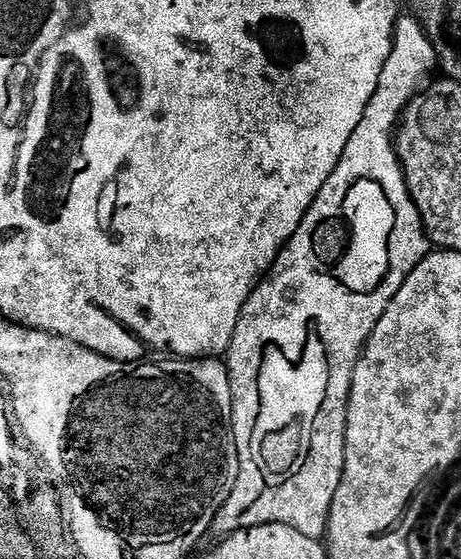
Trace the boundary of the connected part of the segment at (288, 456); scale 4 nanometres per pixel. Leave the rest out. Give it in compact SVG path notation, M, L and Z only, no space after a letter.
M399 16L397 28L394 30L394 42L392 51L384 63L384 71L380 71L380 83L376 83L376 91L364 111L364 119L360 119L360 127L356 127L350 134L348 143L344 147L344 155L340 155L340 163L329 170L328 183L315 197L308 212L304 215L300 228L296 235L290 239L284 255L275 258L274 265L265 278L259 281L258 286L250 292L250 298L244 303L240 319L236 323L236 331L232 335L232 343L224 357L226 370L230 372L230 390L232 391L232 424L234 424L234 442L238 452L238 478L228 495L228 499L220 507L220 511L214 516L214 522L210 525L209 536L214 539L230 537L239 533L241 529L251 529L261 525L287 525L300 535L308 535L315 539L327 536L330 523L330 508L332 499L336 499L336 491L340 487L340 479L344 475L344 459L346 458L346 420L348 419L348 403L350 402L350 384L354 368L362 350L366 348L366 341L372 335L376 323L384 315L390 300L400 291L404 279L408 279L410 272L415 269L426 254L431 252L432 246L427 238L426 231L422 227L422 220L418 214L418 208L414 206L414 200L410 198L410 192L406 190L406 175L402 164L398 161L396 152L395 129L402 120L402 113L406 105L414 97L418 96L423 88L426 76L435 72L438 64L438 49L433 45L431 34L423 29L422 22L417 16Z

